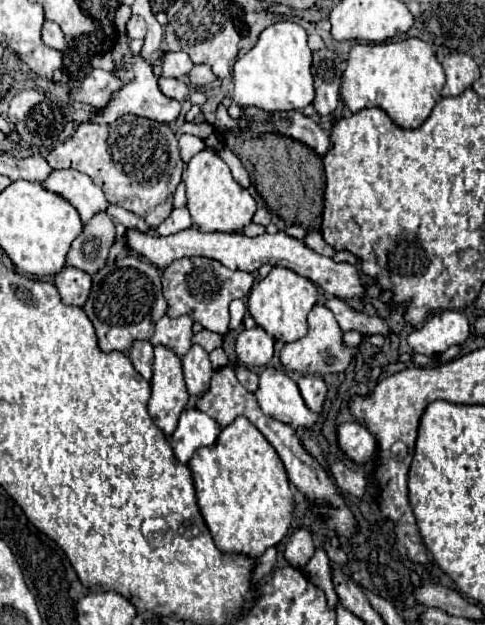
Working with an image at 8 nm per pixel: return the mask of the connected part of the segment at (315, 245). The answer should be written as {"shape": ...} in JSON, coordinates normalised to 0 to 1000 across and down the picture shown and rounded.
{"shape":[[[637,368],[637,378],[629,381],[629,390],[633,390],[637,397],[645,397],[649,403],[666,406],[666,410],[691,410],[691,397],[678,394],[654,368]]]}

